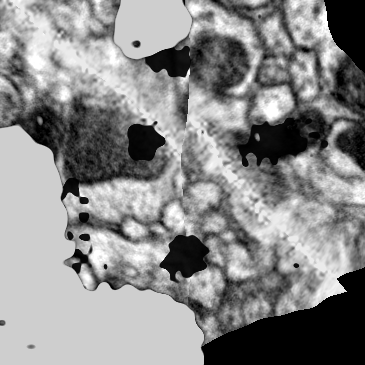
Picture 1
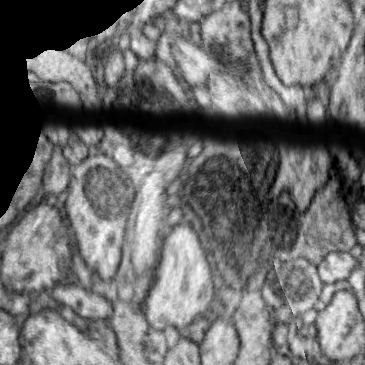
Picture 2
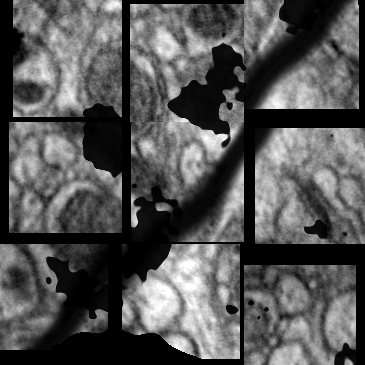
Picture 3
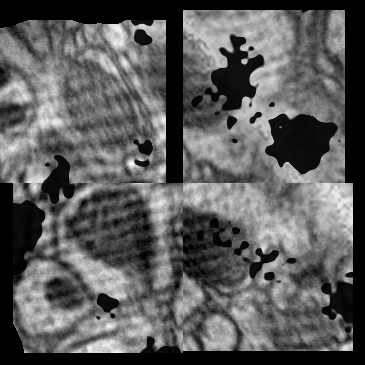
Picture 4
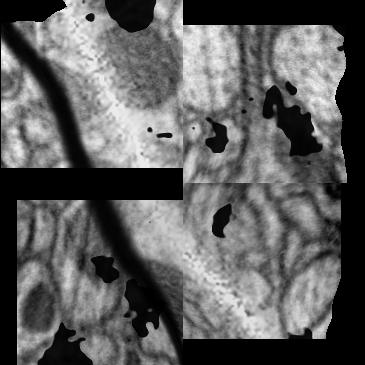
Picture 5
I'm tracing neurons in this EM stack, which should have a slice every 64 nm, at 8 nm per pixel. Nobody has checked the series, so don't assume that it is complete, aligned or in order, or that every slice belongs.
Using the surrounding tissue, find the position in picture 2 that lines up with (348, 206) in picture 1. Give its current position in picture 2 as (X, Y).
(77, 57)

